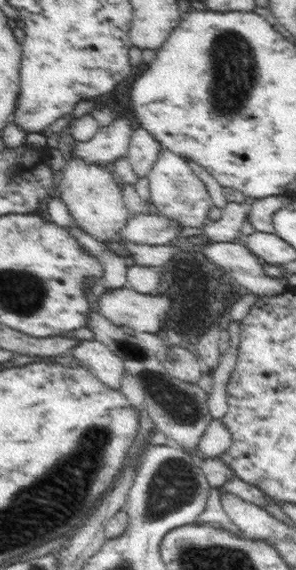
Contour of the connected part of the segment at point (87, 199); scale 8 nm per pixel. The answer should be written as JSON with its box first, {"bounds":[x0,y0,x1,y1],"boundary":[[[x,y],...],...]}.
{"bounds":[59,154,133,242],"boundary":[[[73,154],[72,159],[66,163],[60,182],[61,196],[59,198],[66,204],[69,214],[75,220],[77,228],[89,234],[99,242],[111,242],[118,238],[119,231],[133,217],[123,201],[122,190],[113,179],[110,170],[101,164],[87,164]]]}

